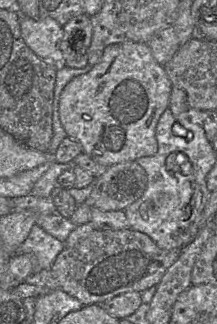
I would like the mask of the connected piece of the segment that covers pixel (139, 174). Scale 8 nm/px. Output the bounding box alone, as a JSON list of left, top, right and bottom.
[89,161,146,211]

